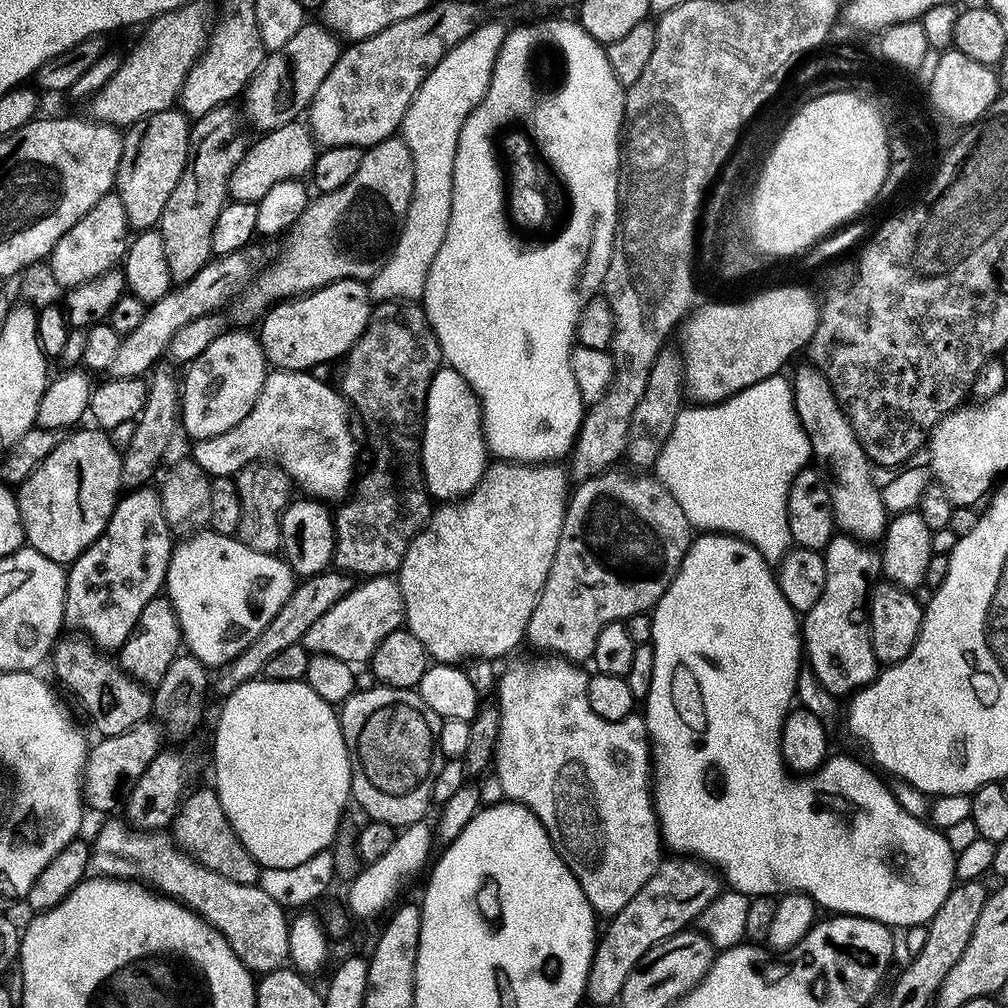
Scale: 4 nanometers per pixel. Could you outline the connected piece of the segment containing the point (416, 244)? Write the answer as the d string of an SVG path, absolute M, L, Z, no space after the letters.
M485 19L458 46L454 46L426 74L418 94L406 110L402 138L410 146L414 158L414 190L406 218L399 225L390 255L382 270L367 281L368 294L373 301L407 300L416 302L424 295L430 266L442 250L446 230L452 217L454 198L454 158L466 118L482 102L492 81L494 66L509 29L496 20Z

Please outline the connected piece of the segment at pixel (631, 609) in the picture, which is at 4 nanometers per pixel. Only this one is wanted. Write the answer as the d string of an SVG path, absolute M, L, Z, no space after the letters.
M609 470L581 481L564 509L558 550L538 602L530 614L526 633L527 643L541 648L544 651L541 653L573 662L591 661L594 642L606 625L627 621L629 616L656 607L664 591L677 579L692 545L692 524L686 514L682 514L682 506L674 502L674 494L666 490L663 482L652 474L620 471Z

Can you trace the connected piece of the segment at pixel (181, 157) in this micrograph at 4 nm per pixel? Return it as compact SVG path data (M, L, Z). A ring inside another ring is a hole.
M171 107L142 118L123 133L122 158L116 171L114 191L122 198L122 206L126 206L129 229L152 230L159 225L166 201L188 164L189 131L189 117Z

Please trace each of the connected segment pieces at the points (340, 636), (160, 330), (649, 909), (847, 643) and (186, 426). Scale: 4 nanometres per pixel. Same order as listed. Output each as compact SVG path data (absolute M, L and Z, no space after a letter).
M373 576L353 586L346 598L338 598L338 602L334 602L334 606L330 606L330 610L326 610L326 614L322 614L322 618L318 618L318 622L314 622L310 630L306 630L302 643L311 655L329 655L330 658L340 659L351 666L358 666L363 660L364 663L371 661L382 638L386 638L386 634L396 631L403 624L404 603L400 597L399 583L387 576Z
M256 247L239 248L234 254L209 260L190 282L173 287L172 291L167 292L158 302L148 305L148 313L146 318L142 318L142 326L138 326L134 334L121 339L118 355L110 369L111 375L118 380L129 380L135 376L147 377L161 363L170 346L170 338L174 338L174 334L178 334L182 326L194 322L194 318L219 313L220 307L232 295L237 295L241 285L257 271L256 263L264 256L263 250Z
M695 858L661 859L656 873L618 910L616 915L603 925L599 933L596 949L590 962L588 981L584 987L587 1003L613 1004L620 998L622 986L626 986L626 978L630 978L630 970L659 940L670 938L674 934L685 931L693 925L704 911L722 891L722 880L709 865Z
M847 534L833 535L827 546L822 549L826 566L826 582L822 594L818 594L818 602L803 613L802 616L802 652L806 664L812 667L816 680L832 696L851 697L867 684L871 684L878 675L878 661L874 654L874 646L870 642L870 626L868 625L868 597L870 583L868 576L881 575L880 553L875 547L861 542Z
M225 330L198 358L194 358L191 364L187 365L182 376L182 395L180 398L180 423L183 431L188 431L189 441L209 440L218 438L220 434L226 434L234 430L248 414L254 410L254 402L258 402L258 394L262 394L262 386L266 382L270 371L267 356L264 355L264 348L260 344L259 335L248 332L232 332Z

